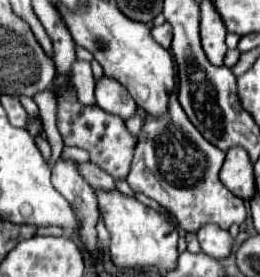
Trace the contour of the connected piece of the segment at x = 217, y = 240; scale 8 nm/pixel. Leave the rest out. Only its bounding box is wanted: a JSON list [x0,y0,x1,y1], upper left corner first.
[198,225,232,259]

